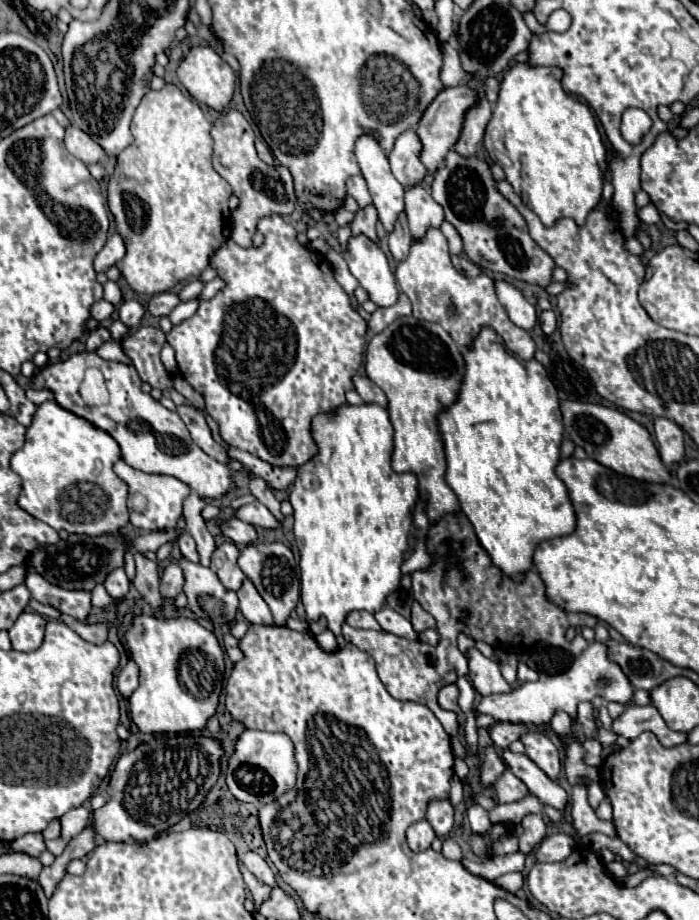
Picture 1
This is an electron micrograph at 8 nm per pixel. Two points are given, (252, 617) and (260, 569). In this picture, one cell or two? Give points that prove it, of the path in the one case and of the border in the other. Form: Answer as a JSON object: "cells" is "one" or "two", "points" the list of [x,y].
{"cells":"two","points":[[246,578],[253,582],[259,595],[263,597],[265,603],[269,606],[273,614],[274,624]]}

